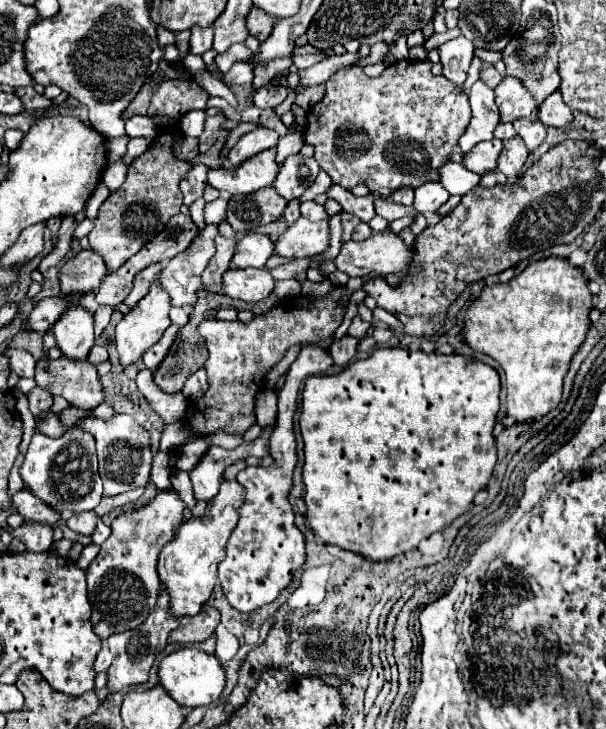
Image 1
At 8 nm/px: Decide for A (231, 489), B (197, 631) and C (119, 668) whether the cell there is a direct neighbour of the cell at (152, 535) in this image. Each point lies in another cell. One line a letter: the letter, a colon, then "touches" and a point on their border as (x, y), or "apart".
A: touches (161, 551)
B: apart
C: touches (138, 624)

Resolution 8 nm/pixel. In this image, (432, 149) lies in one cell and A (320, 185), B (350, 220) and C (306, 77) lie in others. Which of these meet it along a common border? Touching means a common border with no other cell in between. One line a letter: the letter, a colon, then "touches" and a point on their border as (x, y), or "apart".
A: touches (328, 174)
B: apart
C: touches (338, 70)

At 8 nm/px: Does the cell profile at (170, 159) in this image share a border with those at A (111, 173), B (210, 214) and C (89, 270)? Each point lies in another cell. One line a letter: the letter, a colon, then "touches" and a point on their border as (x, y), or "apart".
A: touches (123, 181)
B: apart
C: touches (101, 258)

